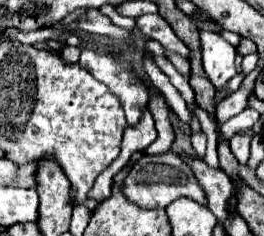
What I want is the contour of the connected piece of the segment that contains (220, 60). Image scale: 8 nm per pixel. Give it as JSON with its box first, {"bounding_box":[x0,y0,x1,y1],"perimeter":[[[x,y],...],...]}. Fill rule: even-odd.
{"bounding_box":[200,31,236,93],"perimeter":[[[200,31],[200,39],[202,39],[204,73],[218,93],[226,93],[228,81],[236,75],[236,67],[234,67],[236,51],[220,35],[214,35],[210,31],[206,33]]]}

